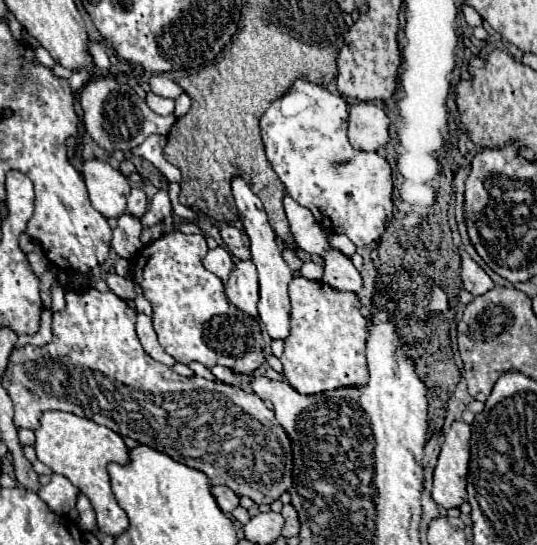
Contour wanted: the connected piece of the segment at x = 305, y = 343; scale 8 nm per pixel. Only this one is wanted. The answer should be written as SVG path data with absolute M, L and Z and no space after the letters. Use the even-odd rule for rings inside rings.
M295 276L289 284L291 296L291 334L285 340L285 352L281 356L283 376L287 382L301 390L301 394L317 394L325 390L335 390L341 386L365 386L369 372L365 362L365 342L367 342L367 318L359 310L357 294L337 292L323 282L311 282L303 276Z

